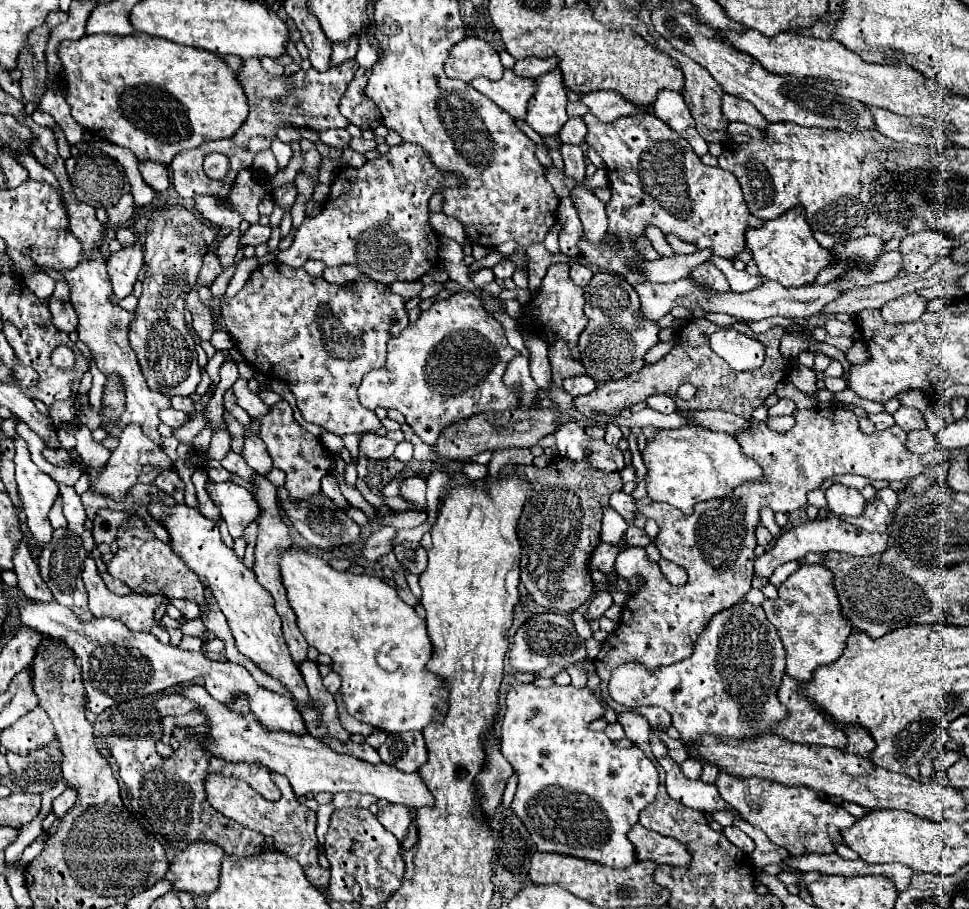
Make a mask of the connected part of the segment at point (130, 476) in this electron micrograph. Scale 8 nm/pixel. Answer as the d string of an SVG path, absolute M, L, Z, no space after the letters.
M127 424L127 428L123 428L123 432L119 436L119 446L111 452L111 458L107 460L105 468L103 470L87 468L87 470L89 470L91 490L107 494L115 502L123 502L127 490L133 484L137 484L137 482L153 482L159 472L169 470L169 468L173 468L171 458L153 440L149 440L143 434L143 430L139 428L139 424Z

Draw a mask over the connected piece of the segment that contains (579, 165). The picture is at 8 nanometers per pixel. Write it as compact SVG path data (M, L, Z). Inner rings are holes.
M563 144L561 154L563 154L563 162L565 162L565 172L581 182L585 178L583 150L579 146L573 146L573 144Z

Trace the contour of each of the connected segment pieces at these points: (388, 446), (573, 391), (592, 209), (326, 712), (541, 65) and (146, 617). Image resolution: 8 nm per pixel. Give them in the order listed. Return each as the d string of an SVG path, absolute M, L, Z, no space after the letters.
M363 434L359 438L359 450L369 456L371 460L387 460L393 456L397 442L389 440L387 436L375 436L375 434Z
M583 374L583 376L575 376L575 378L565 378L563 388L571 396L583 396L583 394L591 394L591 390L595 390L595 382Z
M573 188L571 190L571 200L575 202L575 210L583 222L585 238L591 244L601 244L607 232L607 214L605 214L605 204L593 196L591 192L583 188Z
M303 660L303 664L299 664L299 670L303 674L303 680L305 680L305 684L309 688L309 696L311 696L311 706L299 706L309 734L313 738L323 738L329 734L331 738L349 742L349 732L339 722L335 698L323 686L319 666L311 660Z
M527 58L527 60L517 60L513 66L513 72L523 78L539 78L539 76L547 74L549 70L553 70L555 66L557 66L557 60L553 60L553 58L547 58L547 60Z
M86 560L84 562L82 579L88 593L89 610L91 610L91 614L93 614L95 618L99 618L99 616L109 616L109 618L121 620L121 622L123 622L129 630L133 630L133 632L149 632L151 626L159 626L159 622L155 622L153 614L155 614L155 610L157 610L161 604L169 602L169 598L167 598L165 594L135 594L135 592L133 592L133 594L129 594L129 596L115 596L104 584L97 566Z

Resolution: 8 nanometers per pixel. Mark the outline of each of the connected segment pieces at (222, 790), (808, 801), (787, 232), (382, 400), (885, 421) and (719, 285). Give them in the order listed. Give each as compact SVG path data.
M272 772L271 775L273 782L282 794L279 802L263 800L251 786L247 786L239 778L225 778L225 776L211 774L205 780L209 804L223 816L243 824L245 828L261 832L263 836L271 836L275 840L275 848L279 848L281 852L287 852L287 856L291 856L293 860L297 860L301 864L301 868L305 870L305 874L313 886L327 886L329 870L321 868L317 862L319 850L317 850L317 836L315 836L315 812L295 800L295 792L285 776L275 772Z
M719 772L715 784L721 798L733 810L737 810L749 824L763 830L771 842L785 848L791 856L803 856L811 852L831 854L835 852L833 842L843 842L841 830L855 824L855 818L843 806L821 800L815 792L803 786L773 784L759 778L735 780L733 776L727 776L727 772Z
M801 206L791 208L791 212L775 220L767 220L757 230L751 228L747 232L747 248L753 252L753 260L761 276L765 276L767 280L781 282L787 288L813 284L817 274L835 260L835 256L823 246L819 246L819 242L813 238L813 232L805 222L805 212Z
M457 292L447 300L437 300L429 310L423 310L417 322L409 324L397 338L387 342L387 364L381 370L367 372L367 376L363 376L359 386L359 400L369 410L375 410L377 406L399 410L413 432L425 444L433 446L441 430L449 424L481 412L517 408L517 394L513 388L503 386L505 368L517 354L519 352L508 345L499 322L483 310L479 300L471 292Z
M879 412L879 414L869 414L869 420L875 424L877 430L885 430L889 426L895 426L895 420L891 414L887 412Z
M703 262L699 266L695 266L691 270L691 276L689 278L695 278L695 282L699 282L701 286L707 286L715 292L729 292L731 286L727 284L727 278L723 276L721 270L715 268L715 264L709 264L709 262Z

